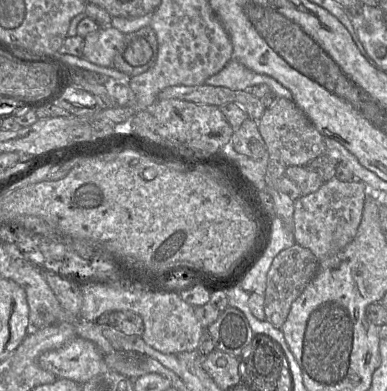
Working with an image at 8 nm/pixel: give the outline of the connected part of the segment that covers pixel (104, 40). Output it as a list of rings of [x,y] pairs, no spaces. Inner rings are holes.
[[[110,27],[99,28],[84,37],[83,58],[87,61],[103,66],[113,67],[117,53],[124,53],[126,48],[125,34]]]

